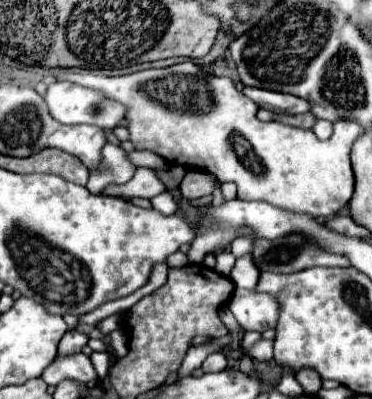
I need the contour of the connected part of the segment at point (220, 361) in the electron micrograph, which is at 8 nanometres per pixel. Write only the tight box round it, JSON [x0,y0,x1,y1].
[203,353,227,373]

